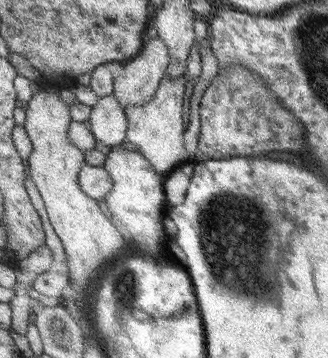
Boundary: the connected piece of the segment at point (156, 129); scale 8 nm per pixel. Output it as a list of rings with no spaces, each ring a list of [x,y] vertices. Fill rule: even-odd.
[[[166,75],[158,89],[156,95],[146,101],[144,105],[126,105],[124,113],[128,117],[128,127],[125,141],[136,145],[138,153],[144,155],[153,164],[153,168],[158,173],[163,173],[162,177],[179,169],[186,159],[186,148],[184,148],[184,78],[169,78]]]

